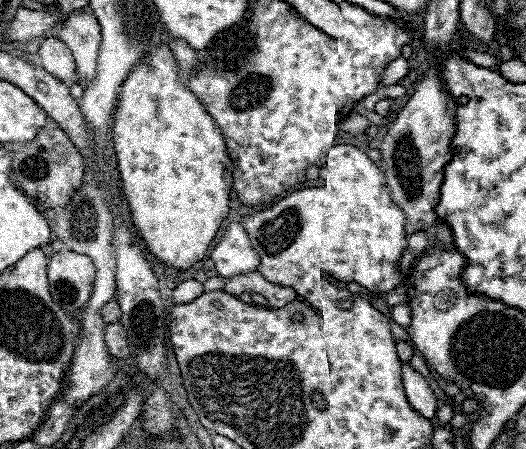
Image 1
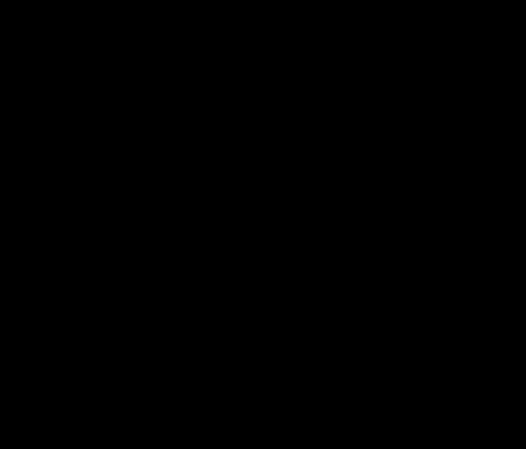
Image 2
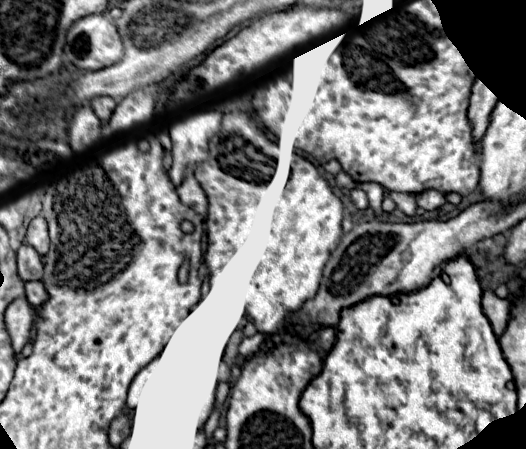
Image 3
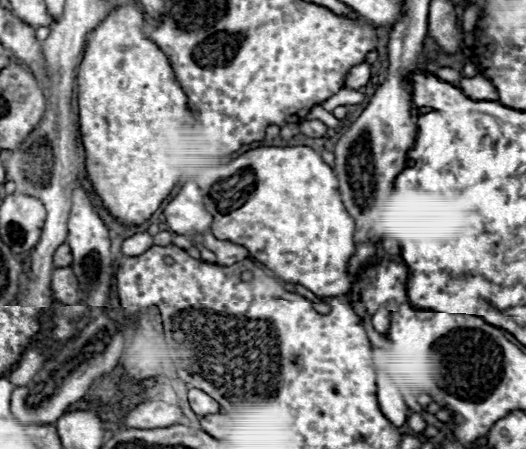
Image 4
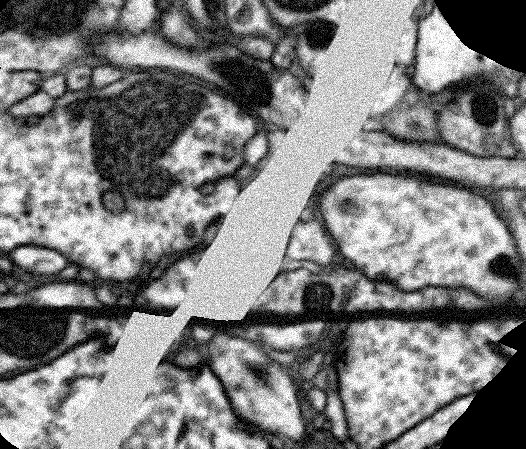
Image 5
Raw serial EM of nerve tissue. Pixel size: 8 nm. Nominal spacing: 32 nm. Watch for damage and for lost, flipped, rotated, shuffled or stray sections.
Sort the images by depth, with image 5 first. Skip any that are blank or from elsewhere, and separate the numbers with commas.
5, 1, 4, 3

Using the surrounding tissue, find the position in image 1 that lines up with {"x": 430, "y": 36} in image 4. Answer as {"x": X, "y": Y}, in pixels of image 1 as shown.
{"x": 465, "y": 23}

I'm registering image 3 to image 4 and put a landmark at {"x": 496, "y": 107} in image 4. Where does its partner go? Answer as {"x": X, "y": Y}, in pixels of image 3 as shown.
{"x": 492, "y": 336}

